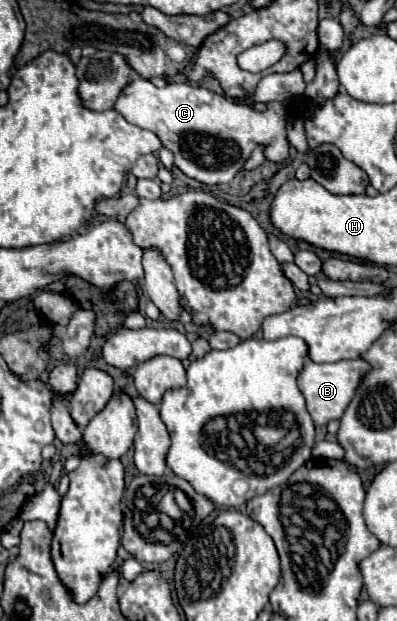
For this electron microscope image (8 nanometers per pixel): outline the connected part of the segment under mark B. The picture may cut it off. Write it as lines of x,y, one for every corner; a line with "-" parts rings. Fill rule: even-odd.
311,359
305,361
305,367
299,375
299,389
305,395
307,411
311,413
315,425
327,425
331,419
339,419
347,409
349,401
353,399
357,385
365,377
371,365
365,359
351,359
351,361
337,361
337,363
315,363

